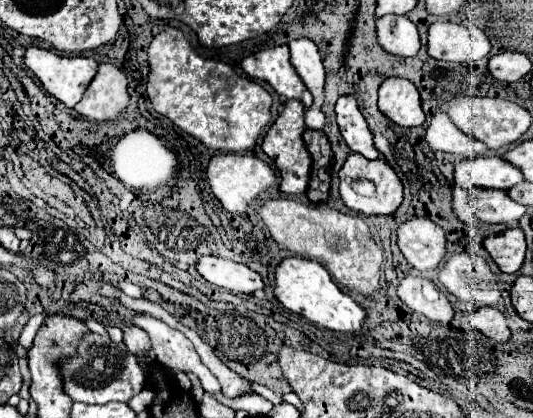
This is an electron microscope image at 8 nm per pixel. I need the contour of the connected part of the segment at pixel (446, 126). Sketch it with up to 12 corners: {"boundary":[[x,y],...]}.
{"boundary":[[437,112],[425,130],[433,152],[463,158],[487,156],[489,148],[453,128],[445,112]]}

